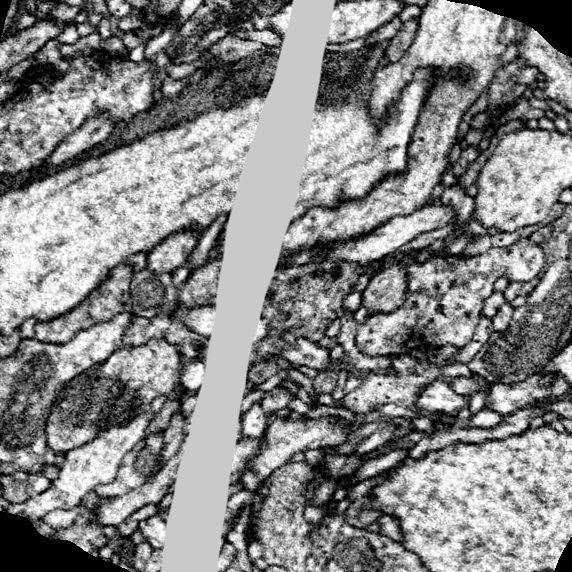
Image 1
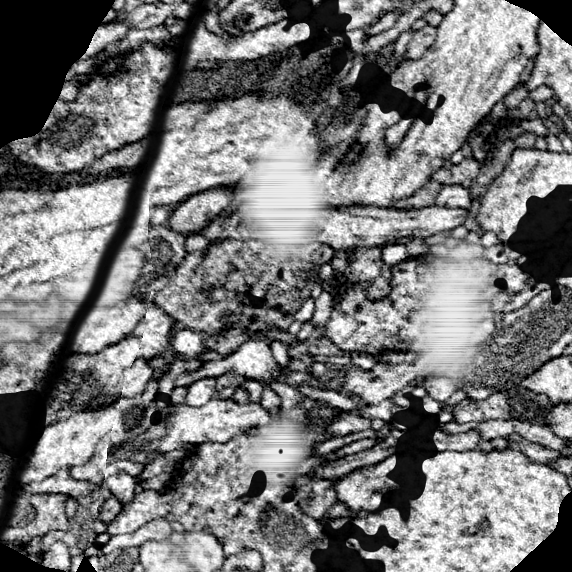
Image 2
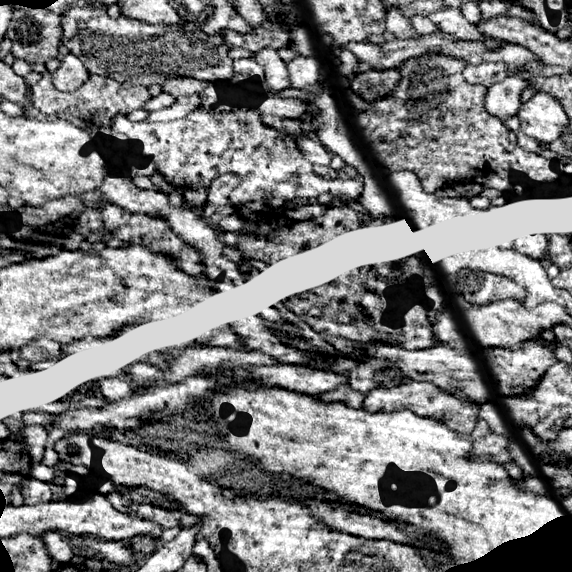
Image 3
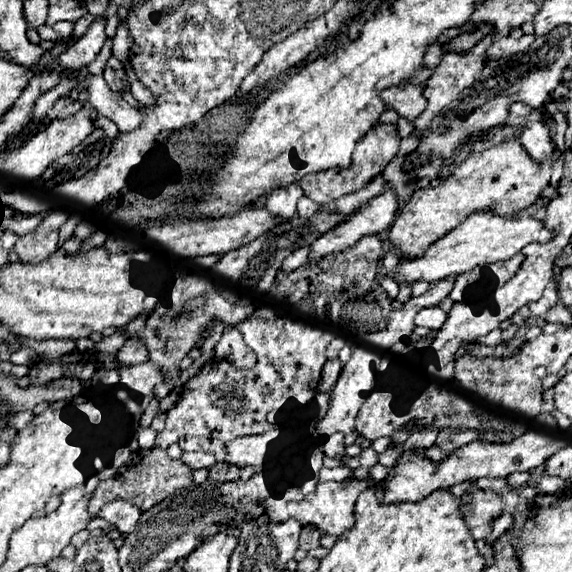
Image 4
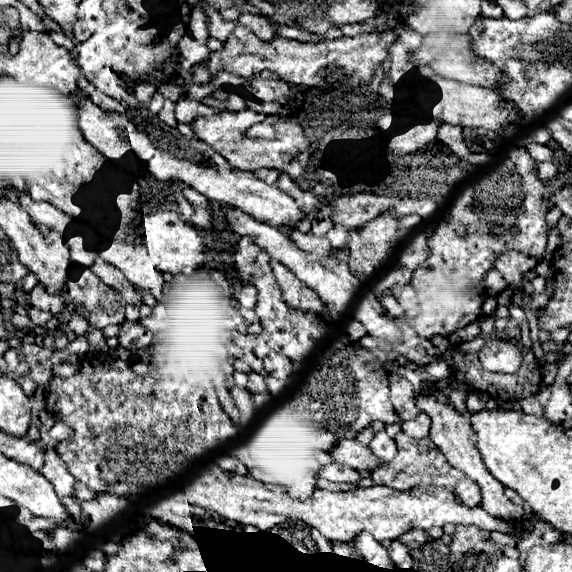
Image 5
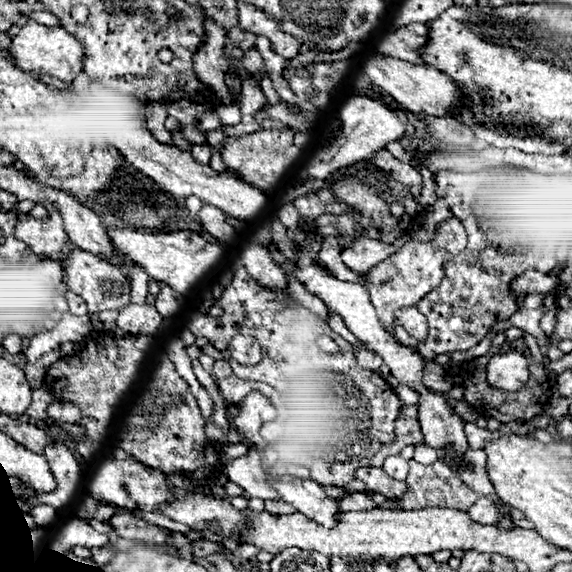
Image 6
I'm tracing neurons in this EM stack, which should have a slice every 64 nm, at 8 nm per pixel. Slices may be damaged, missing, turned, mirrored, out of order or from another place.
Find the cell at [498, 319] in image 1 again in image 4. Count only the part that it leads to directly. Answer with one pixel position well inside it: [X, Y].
[224, 472]

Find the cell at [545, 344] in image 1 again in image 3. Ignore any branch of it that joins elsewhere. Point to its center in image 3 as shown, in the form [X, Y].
[129, 51]

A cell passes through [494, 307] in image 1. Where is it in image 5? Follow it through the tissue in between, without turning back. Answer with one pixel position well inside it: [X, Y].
[384, 448]

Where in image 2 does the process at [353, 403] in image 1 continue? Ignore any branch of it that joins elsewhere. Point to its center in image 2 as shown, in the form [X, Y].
[372, 387]

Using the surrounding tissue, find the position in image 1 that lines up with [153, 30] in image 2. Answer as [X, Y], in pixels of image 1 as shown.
[66, 31]

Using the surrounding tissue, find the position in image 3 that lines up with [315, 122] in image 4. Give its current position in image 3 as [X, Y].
[386, 455]

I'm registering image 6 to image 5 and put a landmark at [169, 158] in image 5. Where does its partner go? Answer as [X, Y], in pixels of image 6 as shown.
[182, 176]

